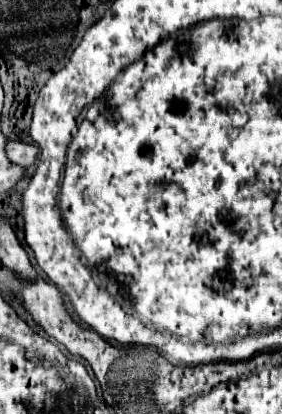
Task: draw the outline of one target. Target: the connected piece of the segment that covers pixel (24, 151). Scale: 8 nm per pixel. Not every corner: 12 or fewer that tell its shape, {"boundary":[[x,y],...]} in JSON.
{"boundary":[[22,141],[6,143],[6,157],[20,167],[34,163],[38,149]]}

